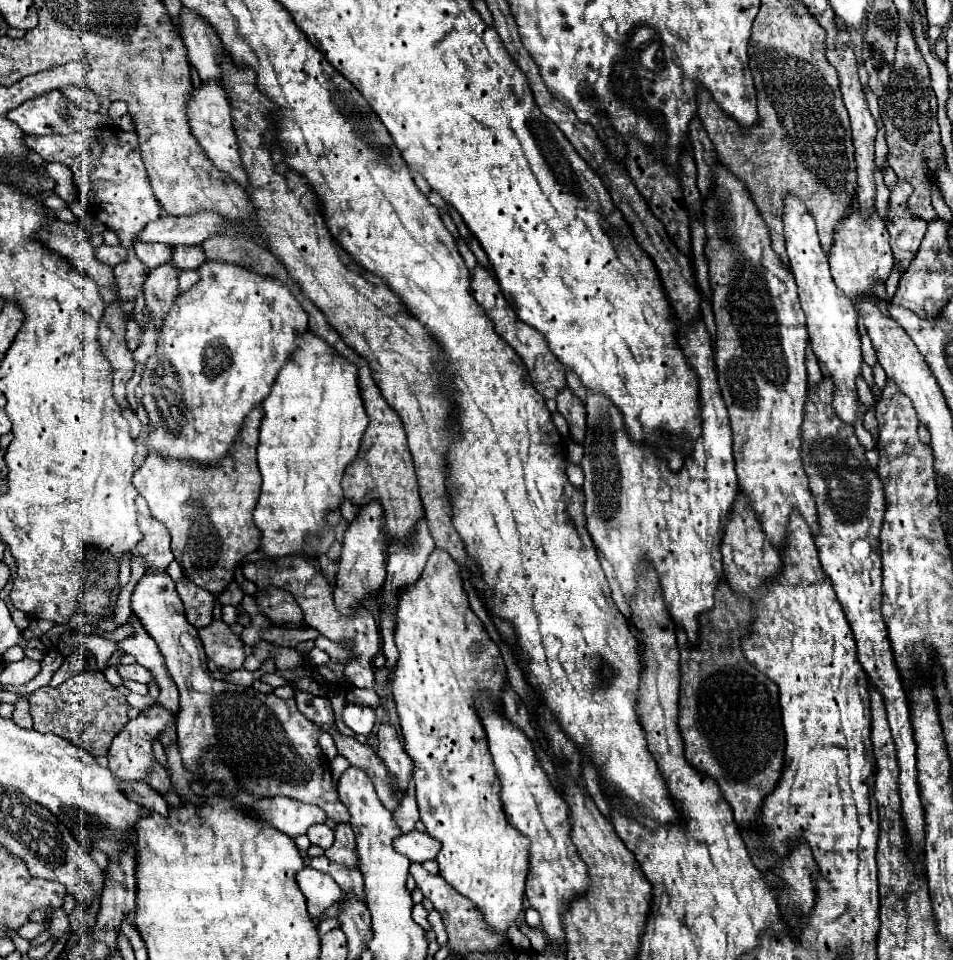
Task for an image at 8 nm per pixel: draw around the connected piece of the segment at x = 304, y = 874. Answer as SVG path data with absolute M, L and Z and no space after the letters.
M304 866L296 874L296 882L298 882L302 894L306 896L308 914L312 918L318 918L332 902L336 902L336 898L340 900L344 896L342 888L336 884L336 880L330 874L308 868L308 866Z

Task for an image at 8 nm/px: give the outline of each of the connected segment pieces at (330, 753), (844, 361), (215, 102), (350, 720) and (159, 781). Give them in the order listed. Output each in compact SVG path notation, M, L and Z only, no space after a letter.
M322 733L318 739L318 743L328 760L333 760L338 754L335 743L328 733Z
M786 196L784 198L784 236L786 236L786 250L790 258L790 270L796 278L798 296L802 302L802 310L806 314L806 326L810 334L812 350L830 372L830 380L834 382L834 398L832 408L836 416L844 422L854 426L860 418L860 400L856 390L856 378L862 374L862 352L860 352L860 336L858 336L858 314L856 308L832 282L830 270L828 270L828 256L822 252L818 234L816 234L816 222L804 208L804 204L798 198Z
M208 82L202 84L200 88L196 88L192 92L192 98L188 102L188 122L190 122L190 130L196 136L196 140L200 142L200 146L204 148L204 152L208 154L208 158L214 162L214 166L222 172L228 172L230 178L234 178L234 182L238 182L242 188L248 188L248 174L242 166L242 158L238 156L238 138L234 134L234 126L232 126L232 118L230 118L230 102L226 98L224 88L218 82Z
M346 704L342 710L344 724L356 734L370 734L376 724L376 710L364 704Z
M158 763L156 764L156 768L152 769L150 773L149 785L153 787L157 791L166 791L173 788L171 779L168 776L168 772L165 768Z

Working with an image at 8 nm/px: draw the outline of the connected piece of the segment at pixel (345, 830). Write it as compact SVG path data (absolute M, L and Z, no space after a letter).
M350 822L344 824L336 824L336 840L334 844L324 852L324 856L330 862L336 862L344 868L358 868L360 866L360 858L356 854L356 842L354 842L354 830L350 826Z

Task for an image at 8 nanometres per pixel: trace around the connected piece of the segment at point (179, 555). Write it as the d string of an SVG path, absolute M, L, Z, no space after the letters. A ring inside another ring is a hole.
M258 406L244 420L238 442L232 454L222 460L220 468L202 468L174 460L166 462L158 454L150 454L132 478L138 494L146 498L152 518L168 528L172 552L184 576L212 594L224 592L234 582L236 566L244 556L258 550L260 544L260 530L252 520L262 484L256 460L260 420L262 408Z

